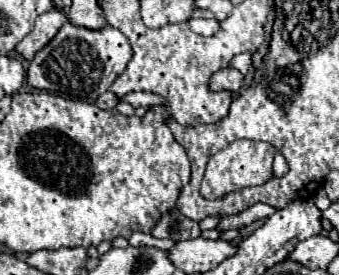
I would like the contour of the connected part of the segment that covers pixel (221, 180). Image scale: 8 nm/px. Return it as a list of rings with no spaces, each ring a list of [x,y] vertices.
[[[235,140],[227,148],[219,150],[209,158],[205,178],[201,182],[201,194],[205,198],[223,198],[229,192],[247,188],[247,186],[259,186],[267,182],[273,176],[273,156],[275,148],[267,142],[253,142],[253,140]]]

